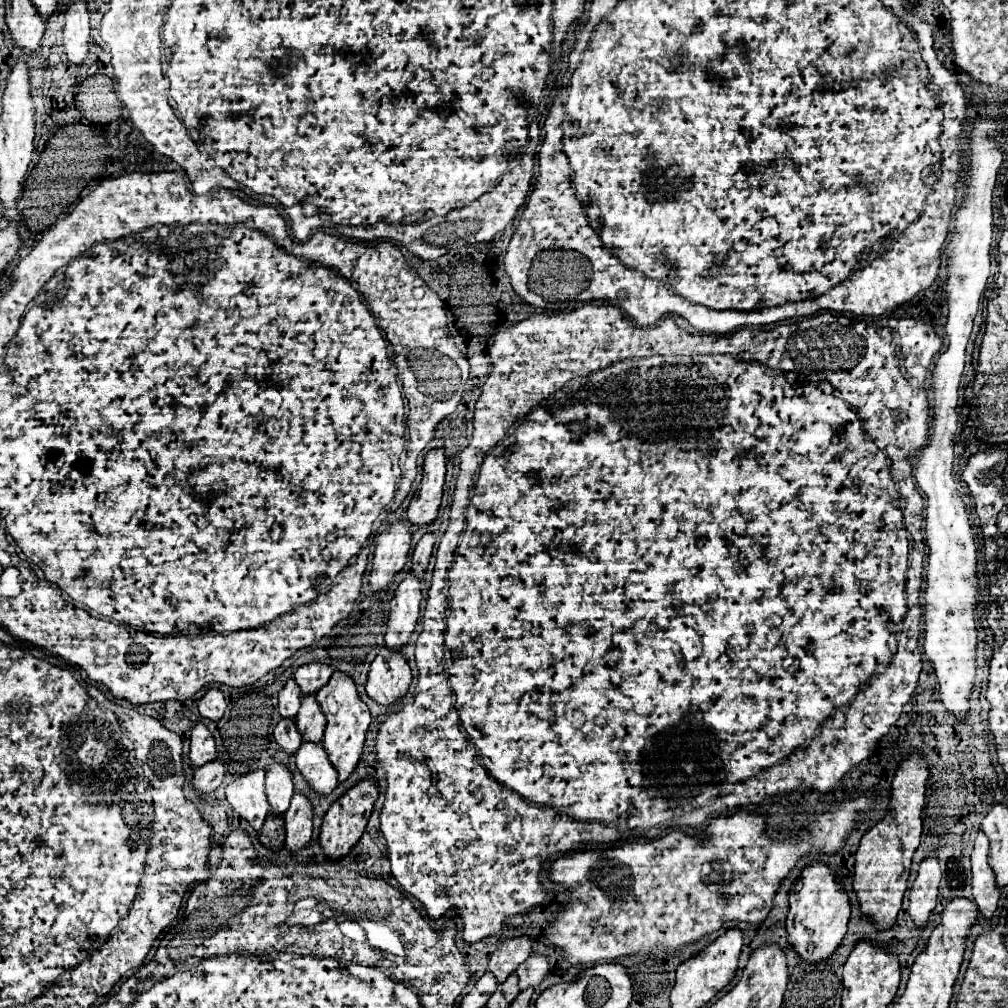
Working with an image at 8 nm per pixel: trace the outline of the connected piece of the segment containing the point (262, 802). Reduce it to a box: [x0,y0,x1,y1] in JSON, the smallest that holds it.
[225,770,269,830]

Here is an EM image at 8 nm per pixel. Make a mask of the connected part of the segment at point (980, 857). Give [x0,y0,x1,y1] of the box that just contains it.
[971,830,1001,918]

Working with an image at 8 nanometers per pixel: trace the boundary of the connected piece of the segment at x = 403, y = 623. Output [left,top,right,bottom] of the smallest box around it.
[385,572,421,650]

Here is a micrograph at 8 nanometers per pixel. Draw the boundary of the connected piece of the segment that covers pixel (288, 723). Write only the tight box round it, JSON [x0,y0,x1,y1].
[273,718,303,754]

